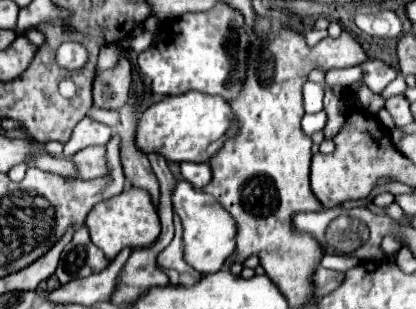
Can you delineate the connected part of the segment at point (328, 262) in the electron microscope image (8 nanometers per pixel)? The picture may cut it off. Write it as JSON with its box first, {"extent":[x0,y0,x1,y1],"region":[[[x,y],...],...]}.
{"extent":[322,254,360,272],"region":[[[326,254],[322,258],[322,266],[324,268],[330,268],[330,270],[338,270],[338,272],[346,272],[348,268],[360,264],[358,258],[352,258],[352,256],[344,256],[344,254]]]}

